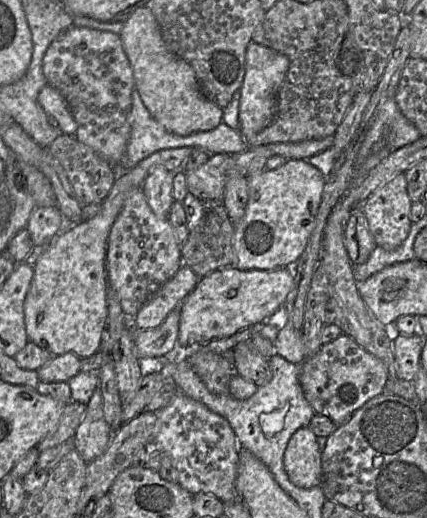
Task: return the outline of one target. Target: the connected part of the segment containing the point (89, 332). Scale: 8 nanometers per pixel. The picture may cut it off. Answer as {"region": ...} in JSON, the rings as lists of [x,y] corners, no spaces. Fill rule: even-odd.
{"region":[[[194,147],[162,149],[139,161],[123,173],[118,173],[109,194],[101,203],[100,211],[92,218],[80,221],[63,229],[33,265],[34,275],[24,301],[24,315],[29,341],[50,352],[53,356],[72,352],[80,358],[96,353],[105,336],[107,308],[107,250],[111,227],[122,209],[128,193],[141,187],[149,171],[155,166],[164,166],[175,172],[184,169],[184,163]]]}

